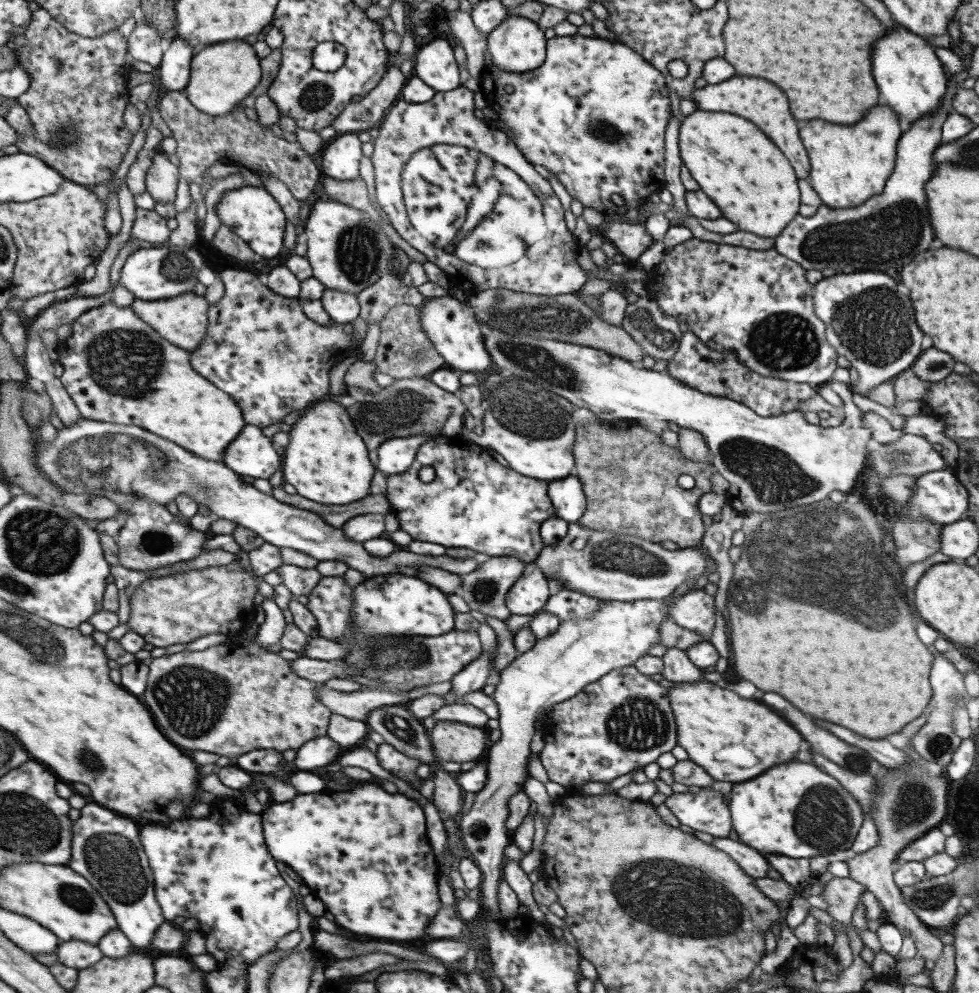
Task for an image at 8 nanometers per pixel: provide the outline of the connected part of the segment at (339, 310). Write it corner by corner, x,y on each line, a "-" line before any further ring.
324,288
319,299
331,321
338,324
349,324
358,318
360,308
354,294

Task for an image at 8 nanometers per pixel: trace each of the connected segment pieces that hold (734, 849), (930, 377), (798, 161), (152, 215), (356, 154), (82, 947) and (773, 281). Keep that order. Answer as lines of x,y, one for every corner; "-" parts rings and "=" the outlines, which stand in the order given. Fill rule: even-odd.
713,837
710,845
717,850
723,851
731,857
731,860
739,868
752,878
763,878
769,870
766,857
758,853
755,849
748,847
741,841
729,839
729,837
=
935,348
922,350
921,354
913,361
910,369
912,373
927,382
939,382
953,370
953,358
949,354
943,354
=
733,76
733,78
725,80
725,82
719,82
719,84
713,84
713,86
705,86
701,90
694,89
691,98
697,102
699,110
705,110
705,112
729,112
729,114
737,114
737,116
747,118
749,122
753,122
759,130
763,130
763,134
767,134
767,138
771,138
771,142
789,160
789,164
795,170
795,176
797,178
807,178
809,162
807,162
805,150
801,146
801,140
797,136
795,120
791,118
791,114
787,110
785,94
775,84
771,84
771,82
763,80
763,78
=
135,207
134,219
130,226
132,238
165,244
169,233
166,220
161,218
153,209
145,210
=
356,132
337,134
321,152
321,171
334,180
355,180
361,160
361,145
=
60,941
55,954
59,963
75,970
94,965
102,957
97,945
83,941
=
691,237
681,244
676,244
667,248
661,258
661,261
653,266
651,275
655,276
656,284
648,287
648,296
656,301
657,306
665,313
677,320
677,323
685,323
688,331
692,332
707,348
718,350
719,352
730,352
735,358
759,375
769,378
779,378
784,381
793,381
796,383
805,383
812,387
827,384
833,376
833,370
837,367
835,360
837,354
832,346
829,346
824,333
825,325
815,317
812,305
812,284
807,283
804,277
804,268
799,264
781,256
775,249
751,250
741,246
731,246
729,244
713,244
697,240

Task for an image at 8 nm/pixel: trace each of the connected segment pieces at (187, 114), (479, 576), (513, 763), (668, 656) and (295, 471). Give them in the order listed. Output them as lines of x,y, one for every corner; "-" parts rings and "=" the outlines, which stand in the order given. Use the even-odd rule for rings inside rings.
168,91
156,106
159,114
171,130
171,136
176,142
175,155
179,161
176,195
172,200
176,212
184,211
190,203
189,183
200,183
201,174
206,172
211,164
215,164
207,152
225,154
219,158
227,158
235,164
257,174
271,174
281,184
285,184
295,200
305,200
315,188
319,180
319,172
311,157
294,141
288,142
282,137
276,137
267,126
259,126
253,120
248,120
241,108
231,111
225,116
209,116
196,110
187,100
182,91
=
513,556
487,558
473,572
461,576
461,588
455,594
463,598
470,610
477,610
483,615
504,621
510,615
509,609
505,606
505,596
517,578
521,576
524,566
521,560
=
700,589
674,597
667,608
663,605
665,599
602,602
589,618
559,621
553,634
536,640
531,649
519,654
501,670
499,682
490,695
497,705
500,737
485,756
487,780
483,788
474,794
469,811
460,815
459,826
452,826
459,831
468,857
477,865
482,876
478,886
478,917
482,917
483,921
499,921
492,920
492,914
499,910
497,891
498,882
503,879
503,848
511,842
510,833
504,825
508,815
507,799
521,795
534,721
554,704
575,696
583,686
595,682
603,674
631,666
647,655
647,649
657,645
658,626
662,620
671,619
677,626
696,632
707,641
715,622
713,599
=
666,648
663,658
663,669
660,670
662,678
665,680
670,680
671,682
697,682
703,678
699,672
701,670
697,669
689,660
687,659
684,650
678,648
=
319,400
307,407
289,430
289,444
283,450
281,472
299,496
319,504
349,504
367,496
373,466
367,460
367,450
355,434
346,407

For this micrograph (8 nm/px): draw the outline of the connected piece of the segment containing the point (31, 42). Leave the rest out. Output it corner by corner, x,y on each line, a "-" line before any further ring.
42,8
30,12
30,23
24,32
25,45
17,48
16,65
23,67
29,86
15,100
29,118
32,134
16,135
15,146
19,153
42,160
65,179
83,187
107,182
117,171
117,166
127,152
132,134
123,125
123,112
128,104
126,78
129,65
125,62
126,39
117,28
94,38
79,37
59,24

